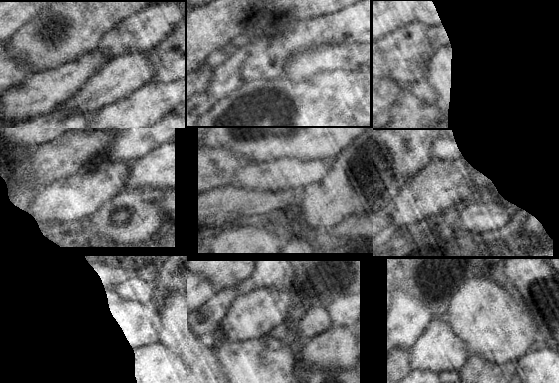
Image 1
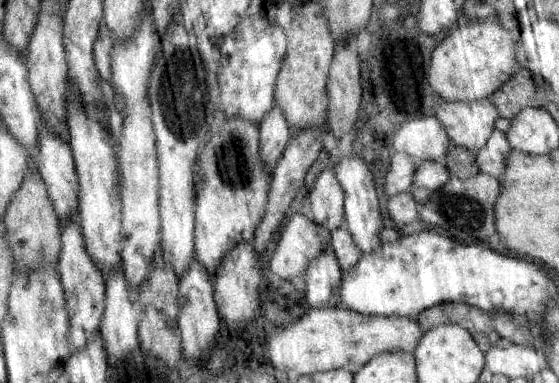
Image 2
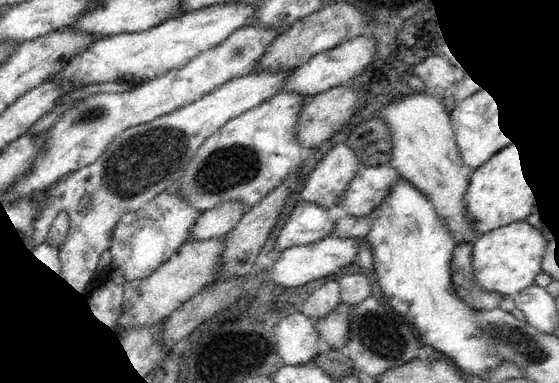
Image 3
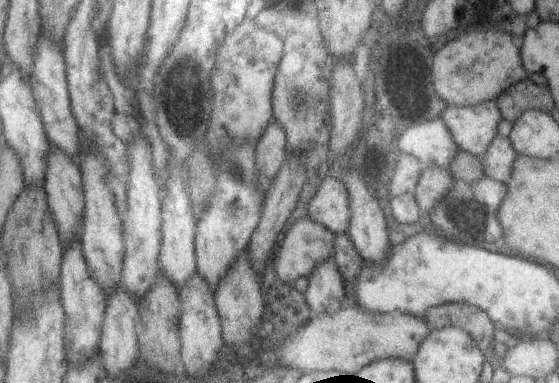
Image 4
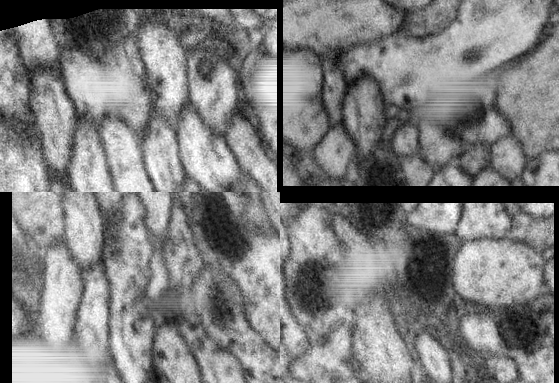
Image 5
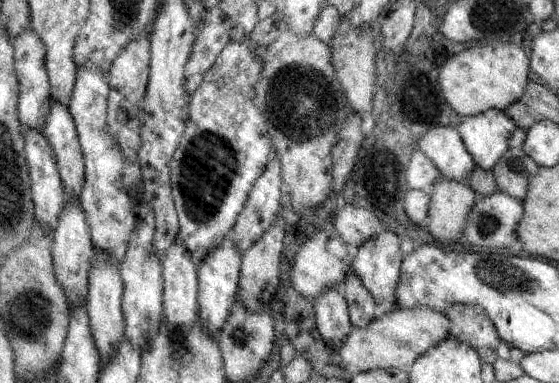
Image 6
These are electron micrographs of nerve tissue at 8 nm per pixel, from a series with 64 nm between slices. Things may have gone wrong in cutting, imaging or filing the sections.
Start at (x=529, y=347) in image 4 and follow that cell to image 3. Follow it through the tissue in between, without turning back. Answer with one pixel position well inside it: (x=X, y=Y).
(x=540, y=306)

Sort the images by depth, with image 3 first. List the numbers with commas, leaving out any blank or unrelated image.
3, 2, 4, 5, 1, 6

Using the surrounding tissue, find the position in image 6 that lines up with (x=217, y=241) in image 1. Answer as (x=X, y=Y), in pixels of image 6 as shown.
(x=291, y=281)

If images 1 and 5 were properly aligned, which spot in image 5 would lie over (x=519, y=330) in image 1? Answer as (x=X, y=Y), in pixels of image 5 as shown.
(x=526, y=284)

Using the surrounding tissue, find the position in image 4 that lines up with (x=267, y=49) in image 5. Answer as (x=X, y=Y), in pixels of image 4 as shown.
(x=305, y=341)

